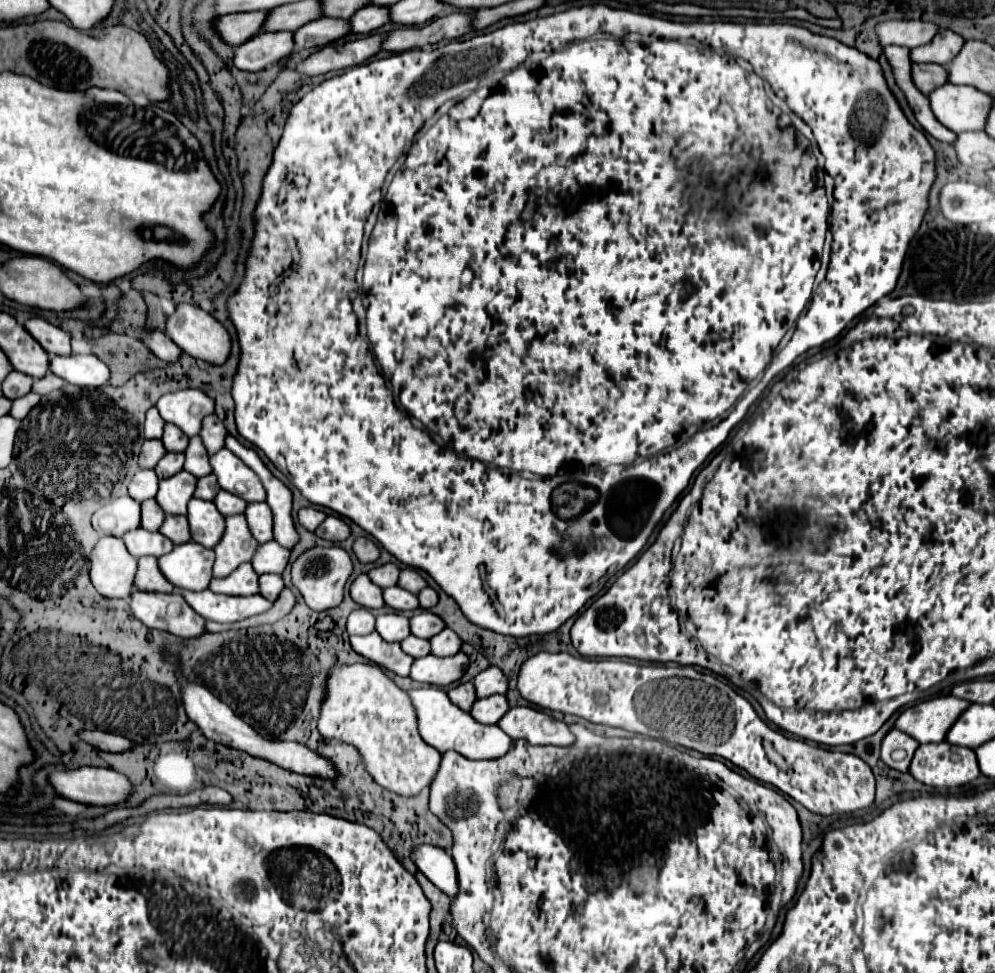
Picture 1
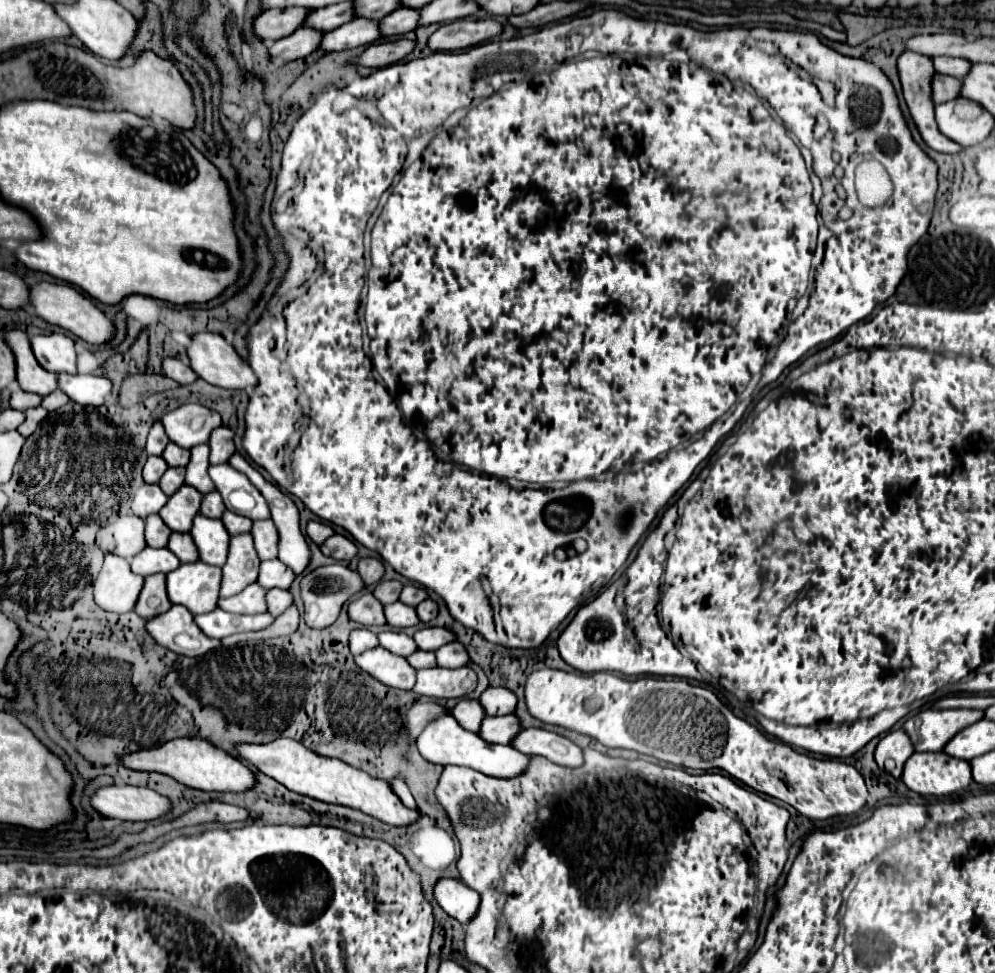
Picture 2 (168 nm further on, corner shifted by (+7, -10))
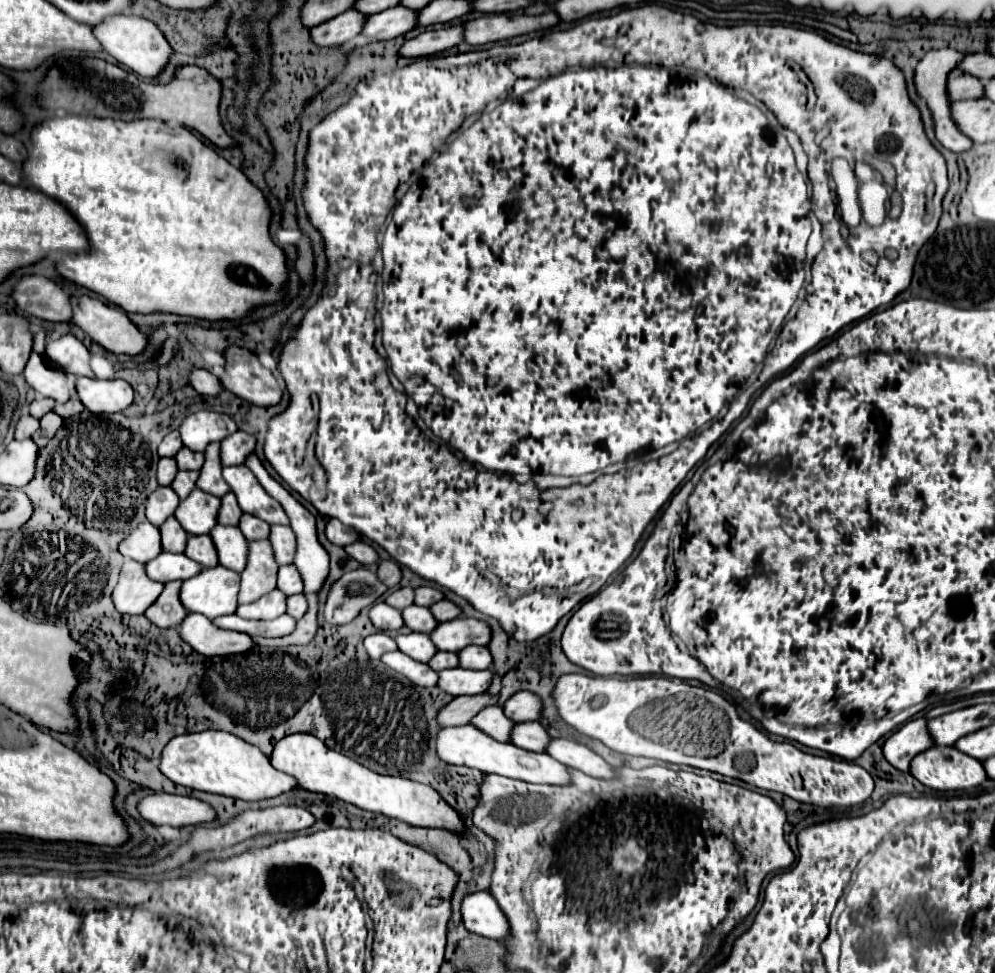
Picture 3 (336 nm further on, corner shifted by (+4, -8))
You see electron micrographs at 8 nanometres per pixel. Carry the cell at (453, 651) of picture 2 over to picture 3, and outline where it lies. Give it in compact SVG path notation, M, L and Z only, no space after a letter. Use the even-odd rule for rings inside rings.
M467 645L467 649L457 651L459 667L463 669L489 669L491 667L491 653L479 645Z

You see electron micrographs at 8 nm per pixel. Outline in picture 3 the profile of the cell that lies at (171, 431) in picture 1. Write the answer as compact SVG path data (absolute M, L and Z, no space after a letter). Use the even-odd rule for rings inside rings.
M181 447L179 453L175 455L175 461L177 461L177 467L179 469L201 469L203 467L203 453L197 453L197 451L191 451L187 447Z

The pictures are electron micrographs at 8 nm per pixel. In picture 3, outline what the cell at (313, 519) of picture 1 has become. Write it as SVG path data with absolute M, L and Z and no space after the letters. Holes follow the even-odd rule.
M329 519L327 527L325 527L325 537L327 537L331 543L341 545L341 547L357 541L357 533L355 533L351 527L347 527L347 525L343 525L341 521L337 521L337 519Z

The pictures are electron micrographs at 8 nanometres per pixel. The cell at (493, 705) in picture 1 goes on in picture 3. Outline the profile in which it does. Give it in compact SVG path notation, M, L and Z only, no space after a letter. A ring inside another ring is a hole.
M523 721L523 723L515 723L511 729L511 743L527 749L527 751L545 751L543 745L547 745L549 735L547 731L541 727L539 721Z

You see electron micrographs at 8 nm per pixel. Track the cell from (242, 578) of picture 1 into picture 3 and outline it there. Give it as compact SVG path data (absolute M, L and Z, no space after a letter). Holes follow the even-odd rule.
M273 589L271 593L263 595L261 599L249 603L249 605L239 605L237 615L243 619L275 619L285 613L285 593L279 593L279 589Z

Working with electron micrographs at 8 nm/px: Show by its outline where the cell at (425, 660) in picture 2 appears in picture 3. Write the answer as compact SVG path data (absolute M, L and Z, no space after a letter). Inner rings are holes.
M437 651L435 657L431 657L431 661L427 663L433 671L441 671L441 669L451 669L457 667L457 655L455 653L447 653L447 651Z

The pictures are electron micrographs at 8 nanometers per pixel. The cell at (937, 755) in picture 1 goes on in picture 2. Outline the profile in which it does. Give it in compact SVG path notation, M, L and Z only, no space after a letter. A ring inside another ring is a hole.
M914 753L902 773L908 789L920 795L948 795L966 789L972 781L968 761L940 753Z

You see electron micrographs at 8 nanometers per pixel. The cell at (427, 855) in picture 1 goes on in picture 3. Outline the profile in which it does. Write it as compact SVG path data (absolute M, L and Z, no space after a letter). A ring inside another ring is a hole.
M489 891L467 893L461 899L461 915L467 931L471 933L495 941L507 937L507 919L503 917L497 901L491 897Z

